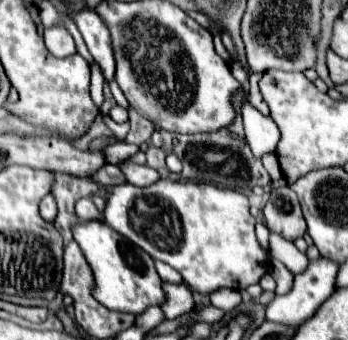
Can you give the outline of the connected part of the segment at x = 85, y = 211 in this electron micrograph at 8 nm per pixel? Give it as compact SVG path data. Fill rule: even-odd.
M81 198L75 208L77 208L79 220L83 220L83 222L87 222L87 220L91 220L91 218L103 220L103 214L101 214L101 212L97 210L97 206L93 204L93 198Z

